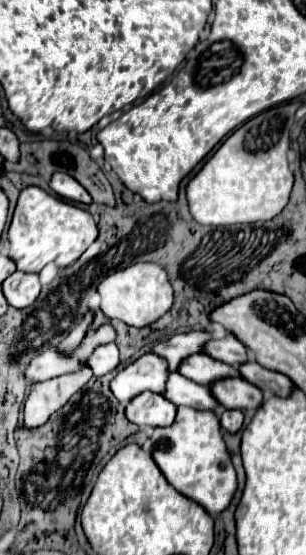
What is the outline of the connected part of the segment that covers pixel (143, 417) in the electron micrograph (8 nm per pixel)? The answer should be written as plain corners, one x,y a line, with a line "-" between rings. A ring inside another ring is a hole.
143,391
133,397
125,409
125,415
135,425
149,425
149,427
167,427
175,419
177,407
167,403
163,395
153,391

